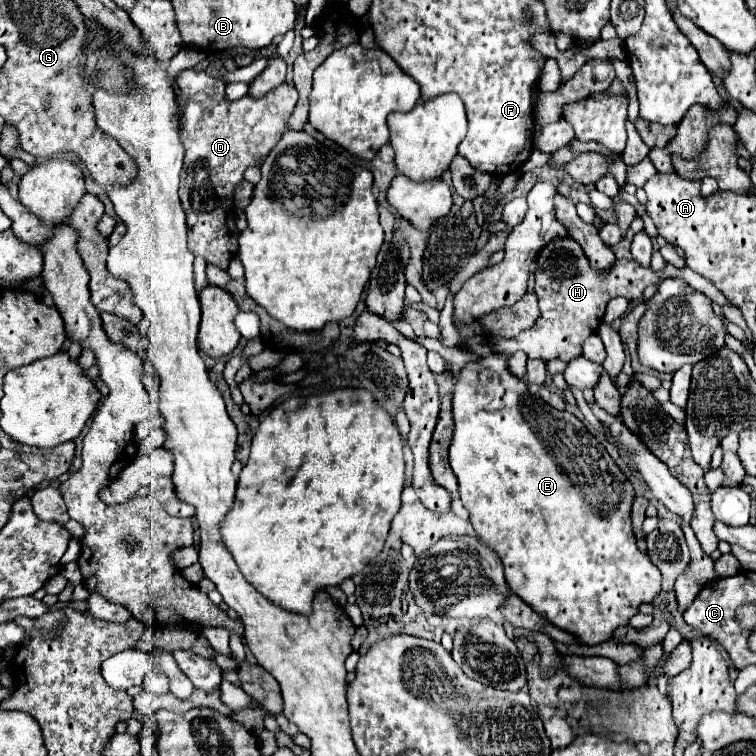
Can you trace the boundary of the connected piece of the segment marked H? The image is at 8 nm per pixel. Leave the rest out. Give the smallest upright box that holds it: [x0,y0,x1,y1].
[491,238,753,360]

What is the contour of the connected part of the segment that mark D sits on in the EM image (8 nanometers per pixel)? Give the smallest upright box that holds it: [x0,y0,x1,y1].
[177,68,297,270]

